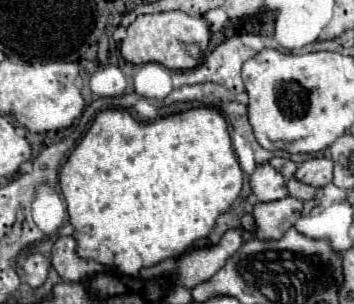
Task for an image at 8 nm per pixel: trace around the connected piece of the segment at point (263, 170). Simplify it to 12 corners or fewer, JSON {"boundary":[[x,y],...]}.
{"boundary":[[268,163],[250,175],[258,201],[288,195],[286,179]]}

